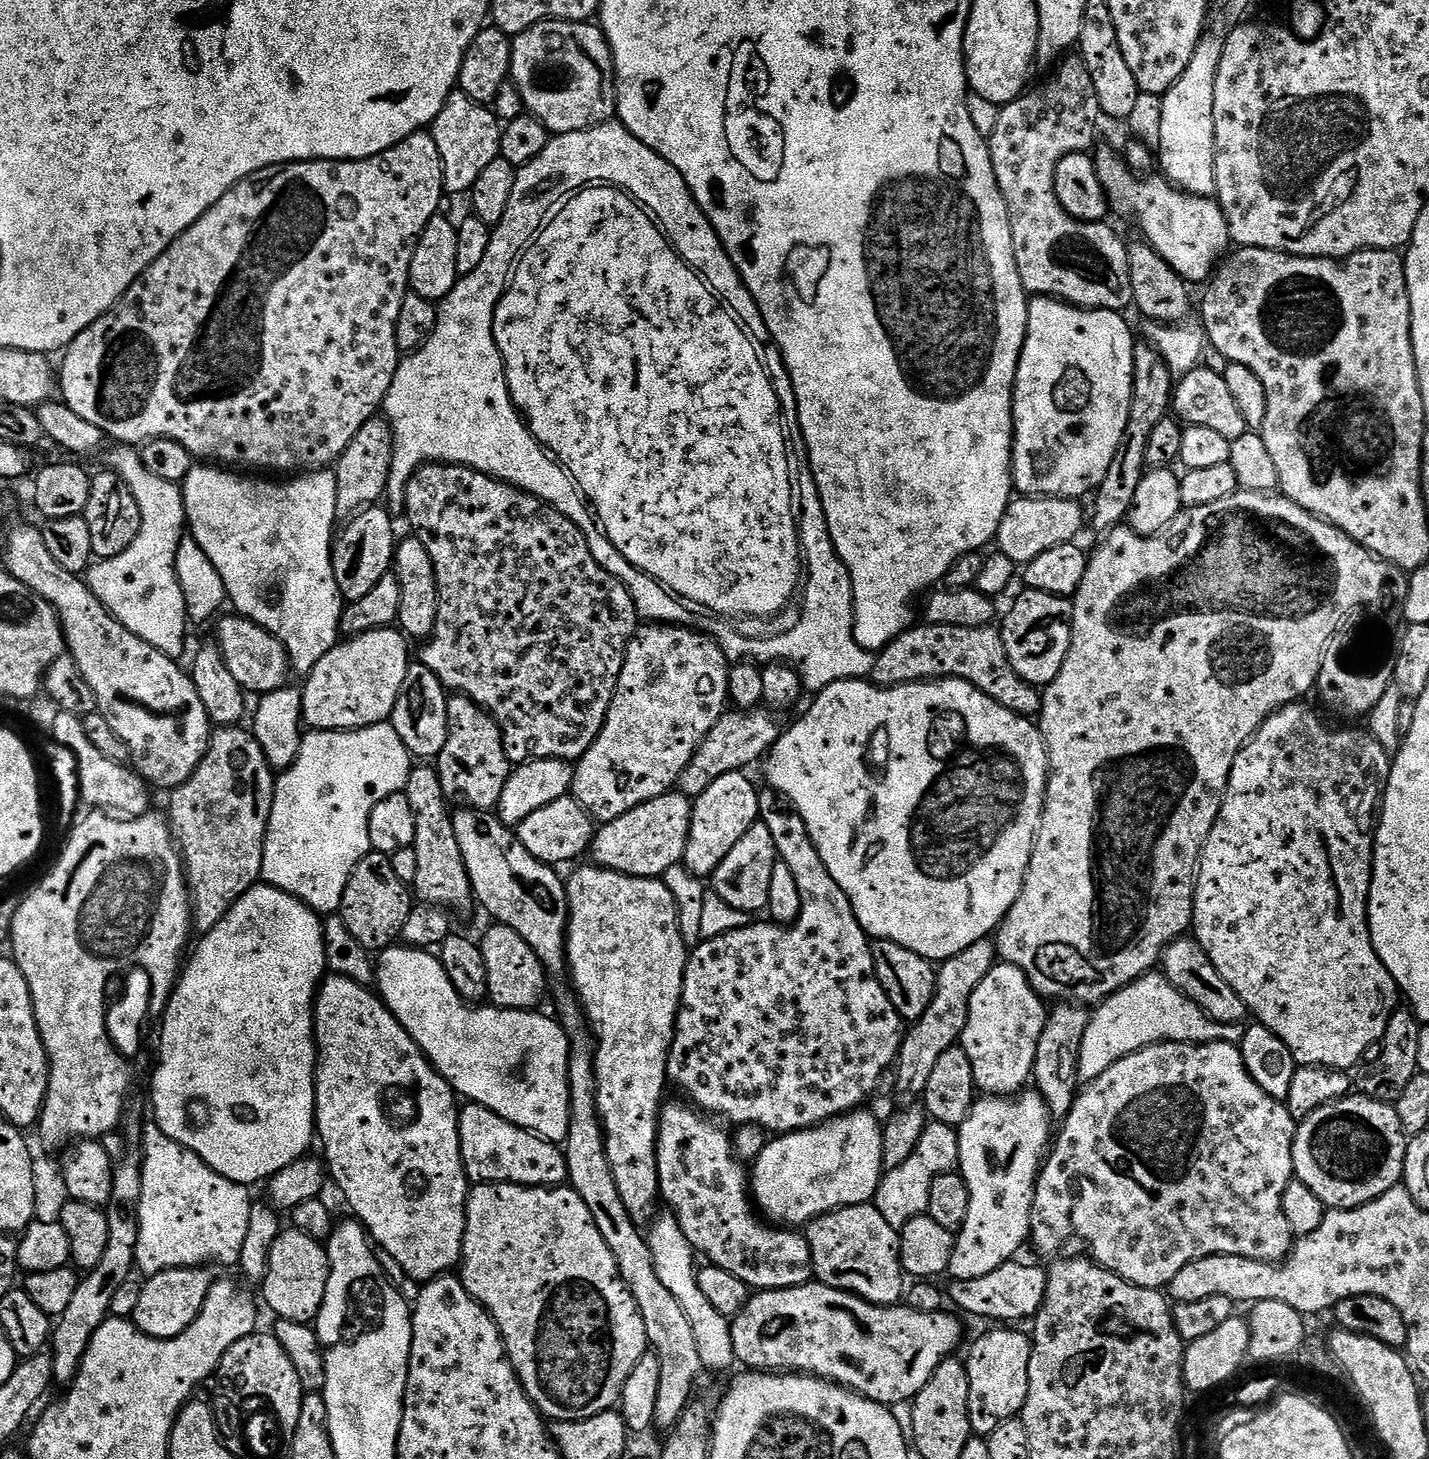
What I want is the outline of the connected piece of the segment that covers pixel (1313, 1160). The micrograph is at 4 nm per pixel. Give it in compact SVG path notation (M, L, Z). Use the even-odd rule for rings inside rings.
M1349 1094L1297 1123L1292 1170L1295 1179L1318 1194L1325 1209L1361 1208L1403 1181L1408 1142L1393 1105Z

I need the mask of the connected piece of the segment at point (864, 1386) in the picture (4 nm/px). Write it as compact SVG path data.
M809 1282L797 1288L783 1288L782 1290L770 1290L769 1292L757 1291L755 1294L749 1295L744 1309L731 1319L731 1342L734 1345L737 1363L739 1365L744 1364L746 1366L745 1369L767 1372L791 1372L794 1374L812 1373L823 1380L830 1380L832 1383L841 1384L844 1388L857 1392L859 1396L866 1397L867 1400L873 1400L885 1406L897 1406L896 1404L902 1403L903 1400L905 1402L915 1400L922 1390L922 1386L926 1386L926 1382L934 1374L934 1370L938 1370L940 1363L949 1359L955 1353L952 1351L959 1346L960 1324L954 1317L947 1316L945 1312L944 1310L939 1310L930 1314L916 1312L907 1306L867 1304L865 1300L860 1300L849 1292L842 1291L841 1288L831 1288L819 1282Z

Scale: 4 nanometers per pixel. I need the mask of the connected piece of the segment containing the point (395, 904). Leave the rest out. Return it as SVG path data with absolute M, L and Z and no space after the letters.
M370 850L360 859L358 866L354 866L350 882L346 882L338 914L345 920L346 929L350 930L368 953L379 954L393 947L403 937L406 918L410 918L413 907L413 893L409 885L398 878L392 857Z

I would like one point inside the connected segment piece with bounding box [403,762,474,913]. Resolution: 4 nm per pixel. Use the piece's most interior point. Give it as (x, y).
(443, 882)

